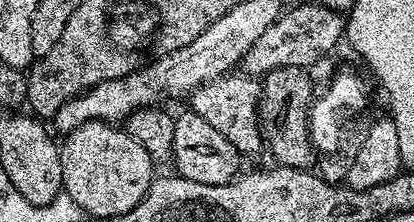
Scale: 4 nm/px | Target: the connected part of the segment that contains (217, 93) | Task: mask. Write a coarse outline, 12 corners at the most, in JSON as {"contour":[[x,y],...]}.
{"contour":[[241,72],[190,95],[236,153],[264,149],[262,85]]}

